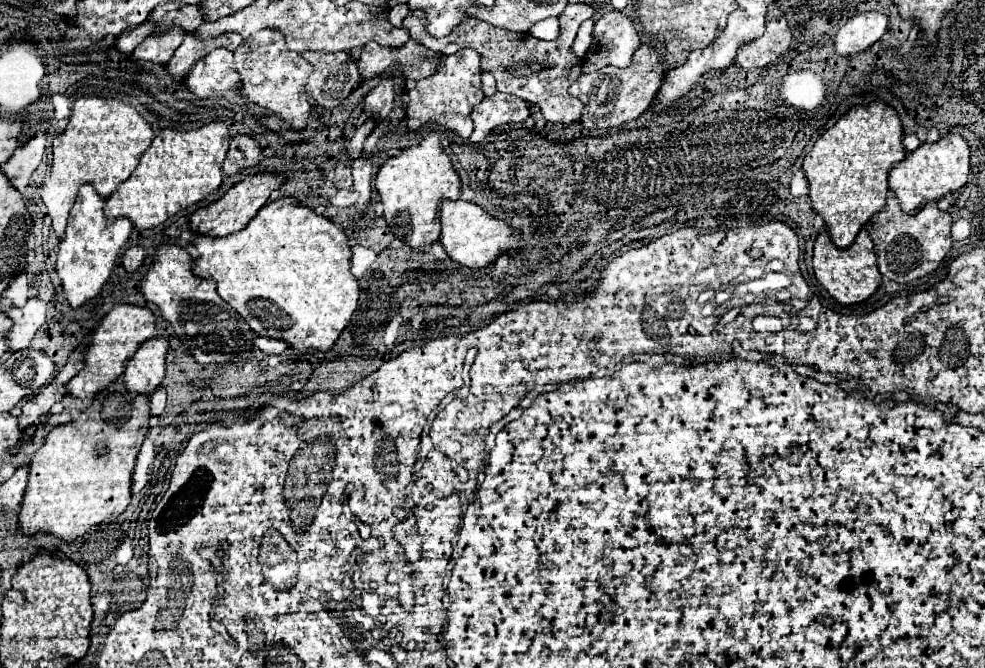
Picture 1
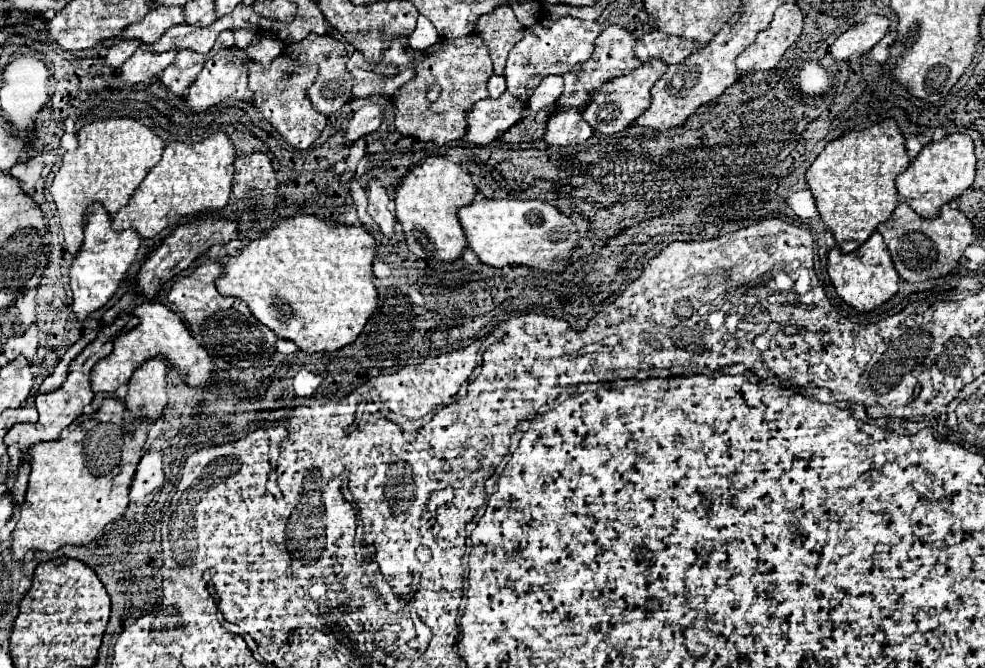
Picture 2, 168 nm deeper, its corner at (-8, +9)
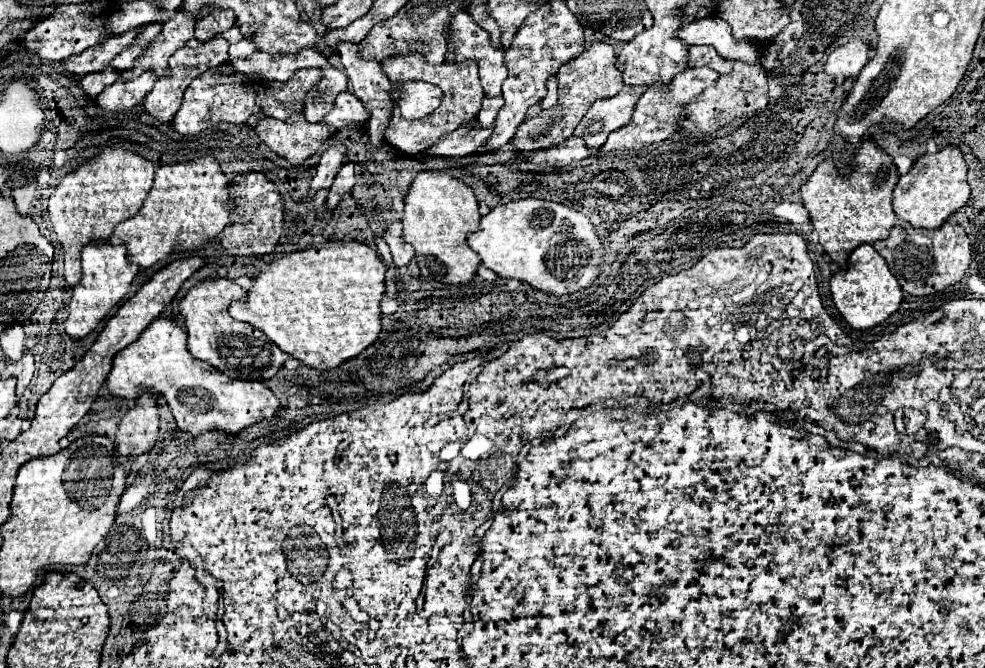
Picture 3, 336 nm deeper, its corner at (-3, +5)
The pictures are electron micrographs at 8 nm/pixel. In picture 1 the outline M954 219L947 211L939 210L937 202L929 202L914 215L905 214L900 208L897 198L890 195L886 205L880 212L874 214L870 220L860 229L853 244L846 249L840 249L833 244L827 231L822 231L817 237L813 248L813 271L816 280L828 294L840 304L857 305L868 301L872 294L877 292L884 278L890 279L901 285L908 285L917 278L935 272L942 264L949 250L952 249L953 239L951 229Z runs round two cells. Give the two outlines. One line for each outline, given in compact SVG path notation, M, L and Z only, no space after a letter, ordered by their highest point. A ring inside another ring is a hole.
M890 195L886 205L874 214L863 226L874 244L878 269L883 278L890 279L901 285L908 285L917 278L935 272L942 264L953 239L951 229L954 219L947 211L939 210L937 202L929 202L914 215L905 214L900 208L897 198Z
M860 229L853 244L846 249L840 249L833 244L827 231L822 231L817 237L813 248L813 271L816 280L828 294L840 304L857 305L868 301L877 292L884 279L878 269L874 244L866 229Z

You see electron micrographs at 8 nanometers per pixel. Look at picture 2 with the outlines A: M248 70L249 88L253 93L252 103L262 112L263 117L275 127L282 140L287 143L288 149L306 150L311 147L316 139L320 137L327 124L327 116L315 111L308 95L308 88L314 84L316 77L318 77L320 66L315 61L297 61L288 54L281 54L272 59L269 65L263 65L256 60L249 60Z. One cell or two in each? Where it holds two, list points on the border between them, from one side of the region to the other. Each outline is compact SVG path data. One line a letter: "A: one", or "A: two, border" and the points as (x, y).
A: one

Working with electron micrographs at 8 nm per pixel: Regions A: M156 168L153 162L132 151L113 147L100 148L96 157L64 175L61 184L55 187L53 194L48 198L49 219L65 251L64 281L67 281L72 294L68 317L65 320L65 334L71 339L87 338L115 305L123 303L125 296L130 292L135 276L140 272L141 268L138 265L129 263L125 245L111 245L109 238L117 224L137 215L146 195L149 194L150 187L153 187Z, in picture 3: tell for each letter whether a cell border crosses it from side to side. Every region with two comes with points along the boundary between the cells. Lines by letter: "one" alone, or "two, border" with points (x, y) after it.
A: two, border (108, 242), (92, 241), (80, 252), (81, 278), (71, 289)

